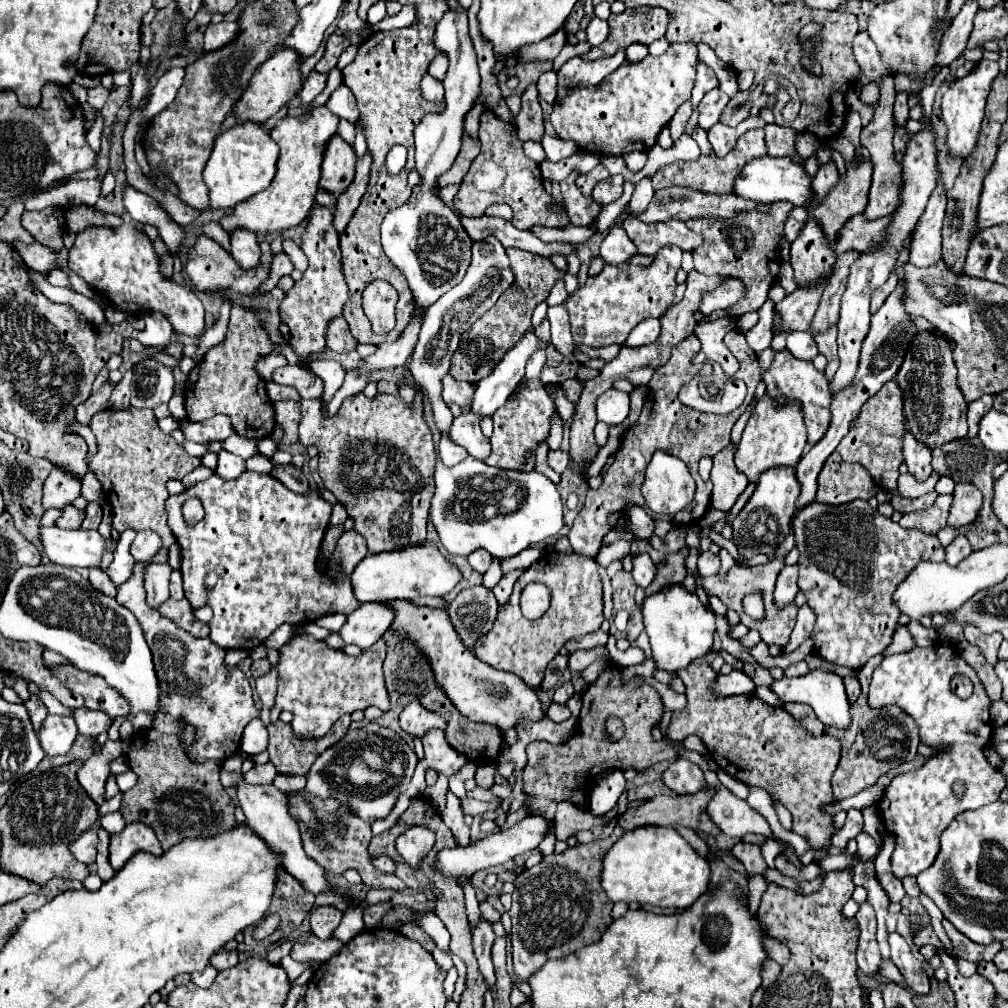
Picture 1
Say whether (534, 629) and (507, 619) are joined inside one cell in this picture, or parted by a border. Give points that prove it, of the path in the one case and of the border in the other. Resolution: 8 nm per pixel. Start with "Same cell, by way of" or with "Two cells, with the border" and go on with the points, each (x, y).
Same cell, by way of (521, 624)

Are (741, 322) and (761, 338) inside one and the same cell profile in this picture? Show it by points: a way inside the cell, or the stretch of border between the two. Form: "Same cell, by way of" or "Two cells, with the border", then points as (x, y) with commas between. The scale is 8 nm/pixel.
Two cells, with the border (745, 334), (747, 331), (749, 331), (757, 324), (759, 320), (759, 314), (757, 311)

